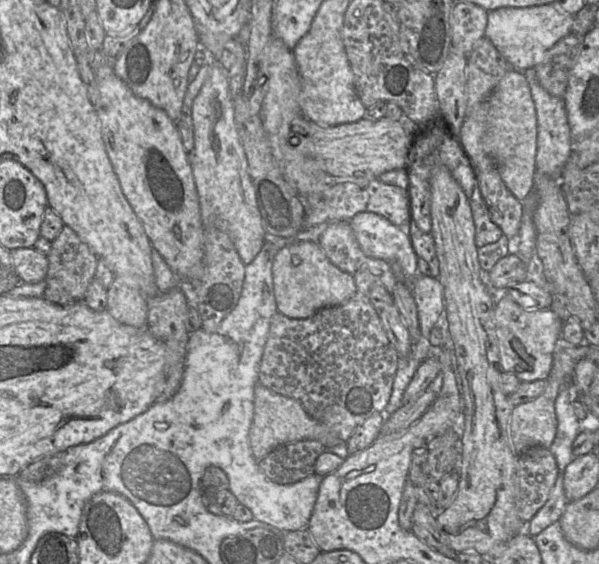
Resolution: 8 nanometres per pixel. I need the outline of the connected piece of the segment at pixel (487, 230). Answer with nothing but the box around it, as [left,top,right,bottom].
[469,184,503,248]

